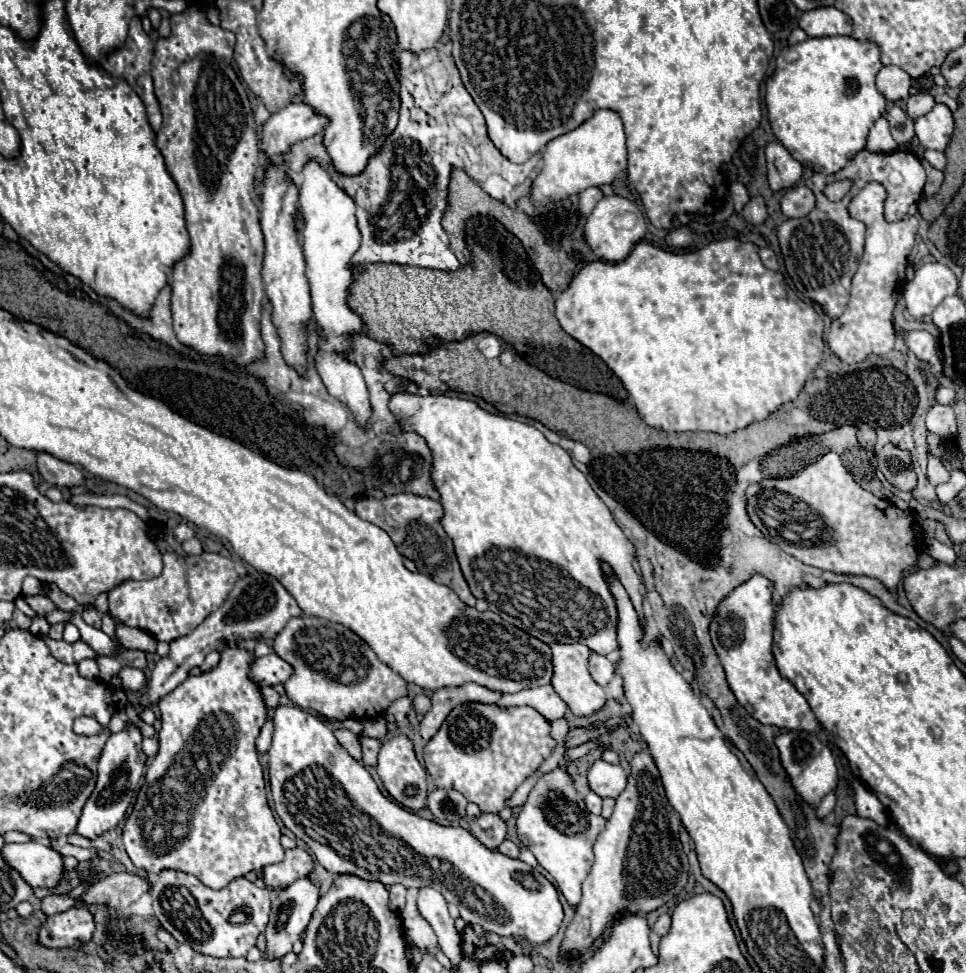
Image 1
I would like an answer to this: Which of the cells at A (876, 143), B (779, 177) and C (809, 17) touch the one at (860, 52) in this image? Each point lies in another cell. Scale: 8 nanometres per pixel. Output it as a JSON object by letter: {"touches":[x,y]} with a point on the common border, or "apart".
{"A":{"touches":[869,130]},"B":{"touches":[790,152]},"C":{"touches":[830,35]}}

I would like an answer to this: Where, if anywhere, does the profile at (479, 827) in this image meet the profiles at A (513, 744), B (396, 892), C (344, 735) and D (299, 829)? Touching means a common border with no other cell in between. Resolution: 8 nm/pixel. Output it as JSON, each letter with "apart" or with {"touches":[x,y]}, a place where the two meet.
{"A":{"touches":[490,812]},"B":"apart","C":"apart","D":{"touches":[481,841]}}

